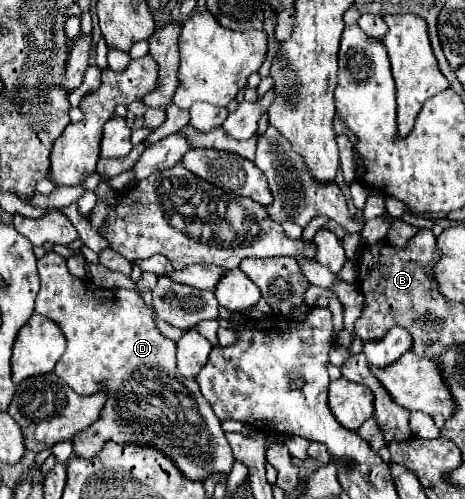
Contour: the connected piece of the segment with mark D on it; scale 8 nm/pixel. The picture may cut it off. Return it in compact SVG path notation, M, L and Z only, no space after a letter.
M45 253L39 259L39 277L41 291L37 295L35 313L53 319L67 337L67 351L57 361L55 373L63 377L63 381L79 395L91 395L99 391L99 387L107 387L109 391L109 399L101 409L101 417L89 429L73 437L75 455L89 459L99 453L105 441L145 443L167 453L175 461L179 471L193 481L205 481L215 471L229 473L235 459L221 429L221 421L215 417L211 405L201 395L197 381L187 379L177 371L175 341L157 331L151 311L145 307L141 293L119 287L103 289L87 277L79 279L69 273L67 261L59 253Z

